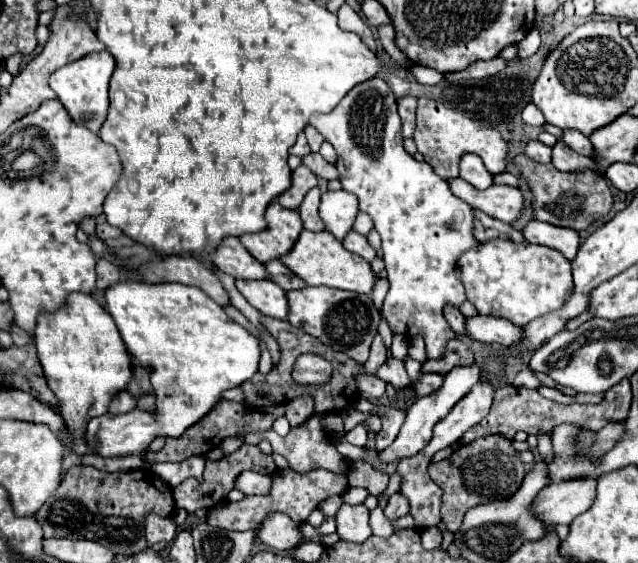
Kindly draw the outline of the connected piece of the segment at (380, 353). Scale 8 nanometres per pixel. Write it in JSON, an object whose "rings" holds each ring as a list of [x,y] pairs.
{"rings":[[[377,334],[371,345],[371,355],[369,355],[367,363],[365,363],[367,373],[375,373],[377,367],[379,367],[385,359],[387,359],[387,347],[385,347],[381,336]]]}

